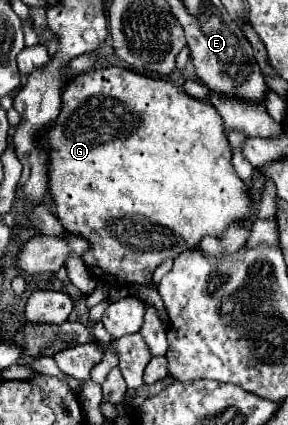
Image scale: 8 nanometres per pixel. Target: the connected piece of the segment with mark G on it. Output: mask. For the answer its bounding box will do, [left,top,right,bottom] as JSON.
[40,66,252,284]

